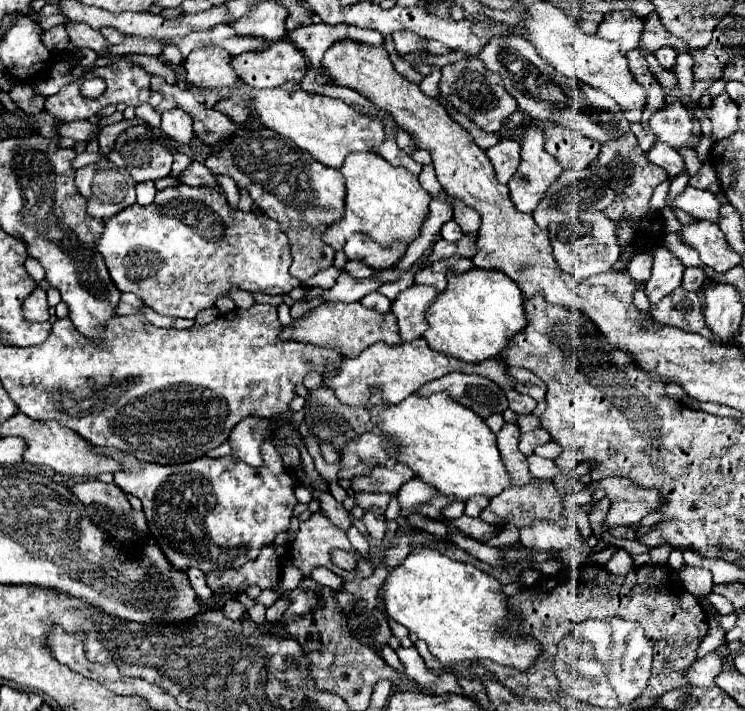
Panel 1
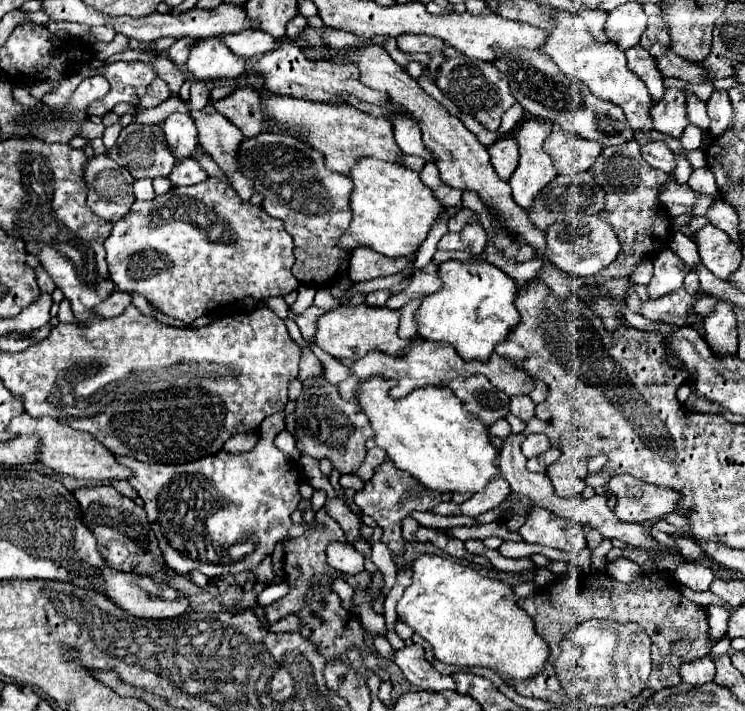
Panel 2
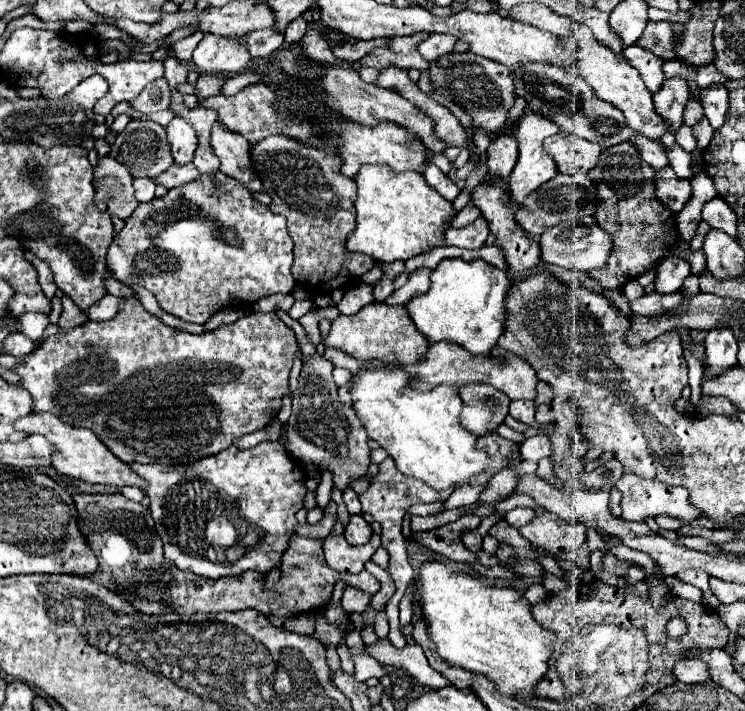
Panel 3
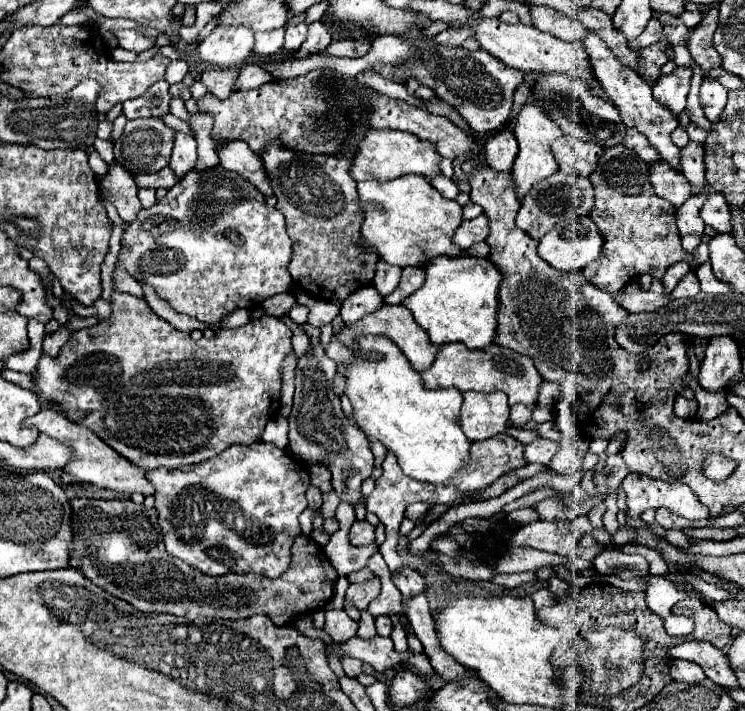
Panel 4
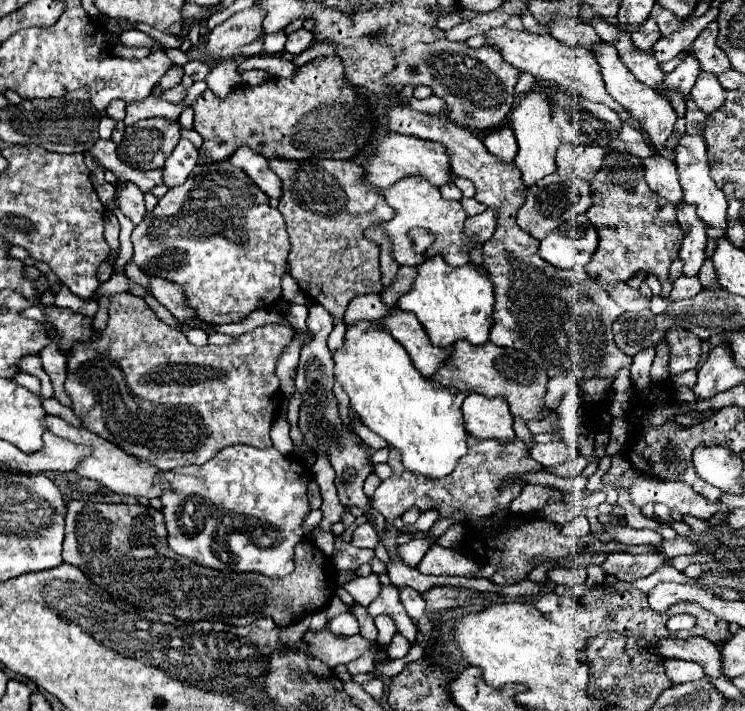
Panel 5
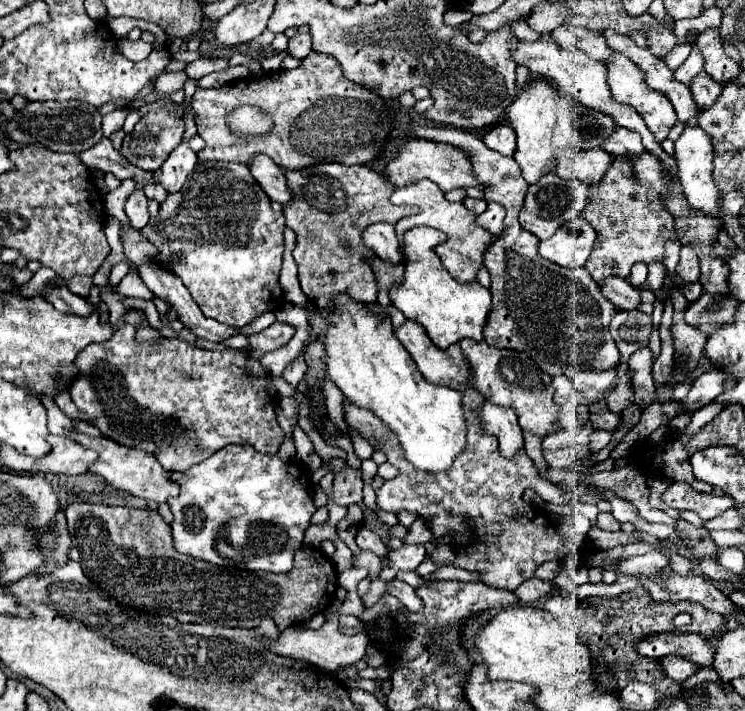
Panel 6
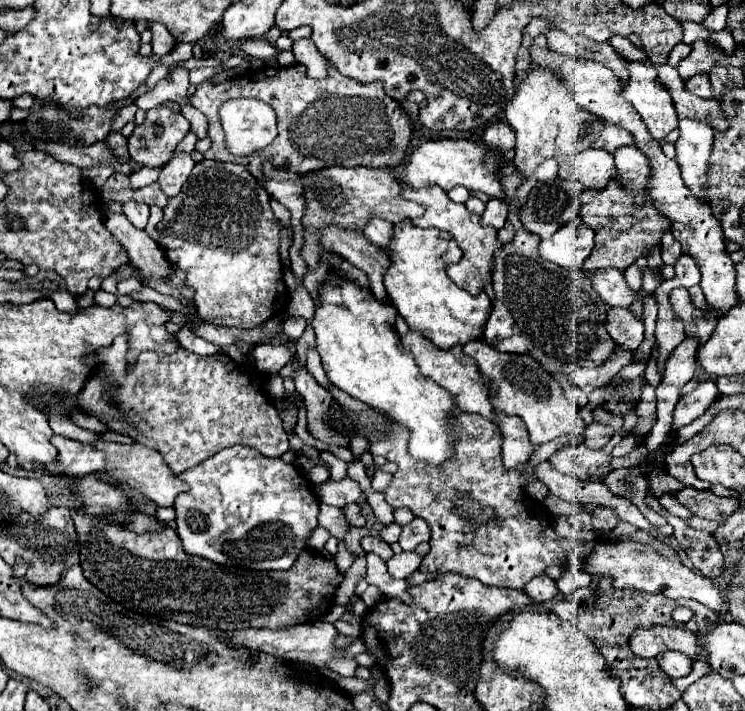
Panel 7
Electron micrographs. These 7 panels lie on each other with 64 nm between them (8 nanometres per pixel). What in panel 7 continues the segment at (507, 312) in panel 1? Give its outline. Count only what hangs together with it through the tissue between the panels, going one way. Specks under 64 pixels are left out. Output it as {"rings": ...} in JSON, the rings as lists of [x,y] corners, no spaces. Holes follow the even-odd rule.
{"rings":[[[408,220],[394,224],[394,228],[396,244],[392,244],[392,266],[384,274],[384,284],[388,298],[406,318],[408,326],[422,332],[424,338],[432,340],[442,350],[468,340],[480,340],[492,302],[484,290],[472,296],[448,278],[446,264],[456,260],[456,242],[452,236],[438,228],[416,228],[408,224]]]}

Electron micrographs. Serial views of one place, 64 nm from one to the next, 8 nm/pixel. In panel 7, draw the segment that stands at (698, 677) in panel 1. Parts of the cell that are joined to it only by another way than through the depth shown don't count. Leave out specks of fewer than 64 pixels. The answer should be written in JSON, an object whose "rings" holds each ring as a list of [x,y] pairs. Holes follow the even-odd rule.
{"rings":[[[664,652],[656,656],[656,660],[672,680],[688,676],[692,670],[692,660],[688,660],[688,656],[684,656],[682,652]]]}

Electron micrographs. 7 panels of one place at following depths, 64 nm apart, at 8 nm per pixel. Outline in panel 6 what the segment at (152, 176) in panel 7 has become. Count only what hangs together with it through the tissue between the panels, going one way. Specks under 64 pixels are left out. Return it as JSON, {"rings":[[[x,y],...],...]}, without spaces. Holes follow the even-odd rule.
{"rings":[[[126,180],[126,182],[120,184],[120,188],[116,188],[114,192],[108,192],[108,194],[104,196],[106,212],[108,212],[110,216],[116,216],[116,218],[122,222],[122,228],[124,228],[124,230],[132,228],[132,224],[130,224],[126,212],[122,210],[122,208],[124,208],[124,200],[126,200],[126,196],[128,196],[134,188],[138,188],[138,186],[142,186],[142,184],[134,184],[134,180]]]}

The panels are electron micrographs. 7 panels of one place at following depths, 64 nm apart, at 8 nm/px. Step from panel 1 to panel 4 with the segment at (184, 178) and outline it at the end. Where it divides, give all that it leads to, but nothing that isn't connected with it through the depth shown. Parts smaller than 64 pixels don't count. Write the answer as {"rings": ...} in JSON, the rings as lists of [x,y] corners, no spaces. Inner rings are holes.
{"rings":[[[164,168],[164,170],[160,170],[160,172],[156,172],[156,174],[144,174],[144,176],[134,176],[134,180],[136,180],[136,184],[138,186],[148,186],[148,188],[172,188],[178,180],[182,180],[182,178],[178,178],[174,172],[172,172],[172,168]]]}

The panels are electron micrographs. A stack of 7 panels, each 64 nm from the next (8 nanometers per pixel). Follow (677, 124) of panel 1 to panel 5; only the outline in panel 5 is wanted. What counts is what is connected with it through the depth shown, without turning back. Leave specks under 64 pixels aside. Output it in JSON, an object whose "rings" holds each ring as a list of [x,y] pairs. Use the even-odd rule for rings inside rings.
{"rings":[[[688,56],[674,72],[664,76],[658,94],[662,98],[670,98],[672,94],[680,94],[682,98],[688,98],[698,74],[700,74],[700,64],[696,64],[696,58]]]}

